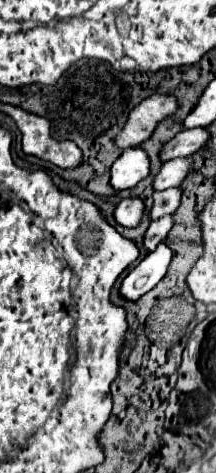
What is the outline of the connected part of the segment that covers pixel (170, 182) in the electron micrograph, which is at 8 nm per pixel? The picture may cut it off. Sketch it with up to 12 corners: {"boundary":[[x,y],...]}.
{"boundary":[[175,158],[161,166],[153,190],[179,186],[191,172],[191,158]]}

